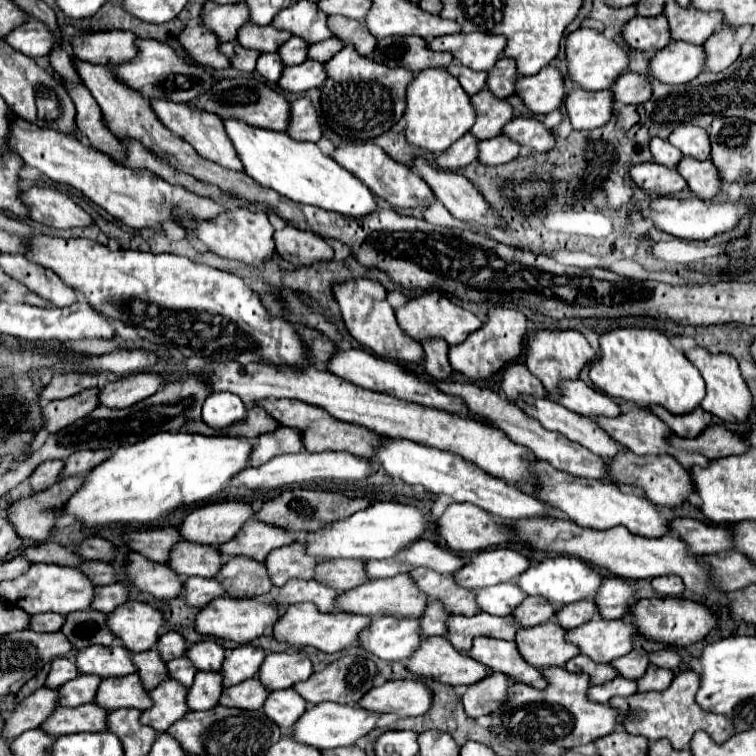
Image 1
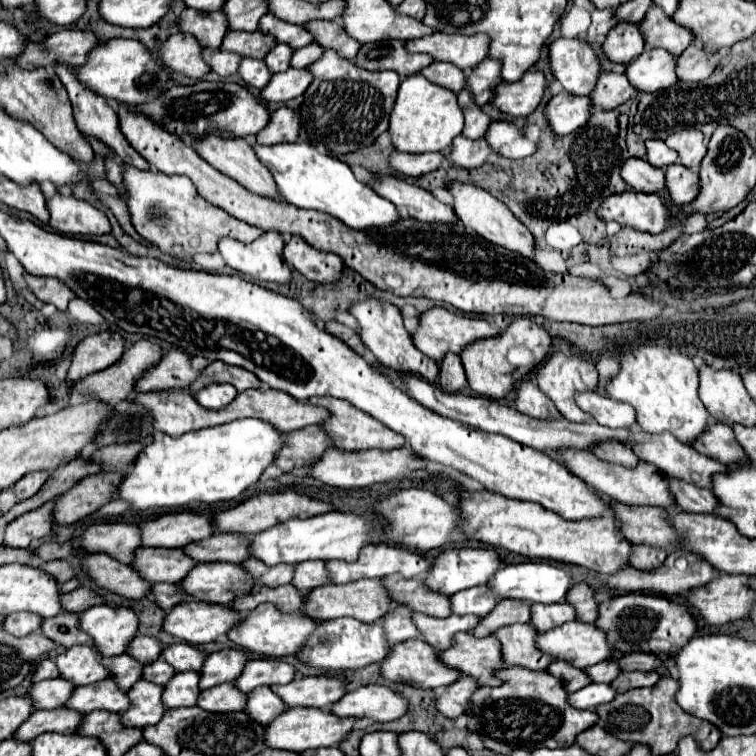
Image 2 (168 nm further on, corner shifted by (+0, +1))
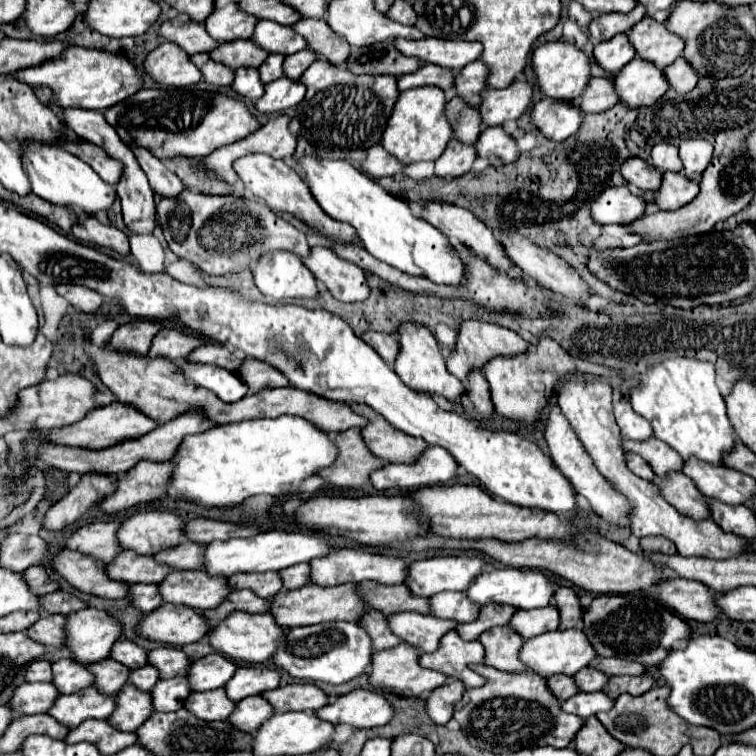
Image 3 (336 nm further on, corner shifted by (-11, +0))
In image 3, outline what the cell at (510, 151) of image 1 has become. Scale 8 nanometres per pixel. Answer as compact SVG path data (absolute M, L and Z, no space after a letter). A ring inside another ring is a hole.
M455 138L451 146L447 146L447 152L443 152L439 160L435 160L435 174L441 178L463 176L471 170L475 158L477 158L475 146L463 144L461 140Z

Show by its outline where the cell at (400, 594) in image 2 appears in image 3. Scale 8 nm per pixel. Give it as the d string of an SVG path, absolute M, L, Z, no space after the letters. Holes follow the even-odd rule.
M359 582L359 590L365 596L367 606L381 610L383 614L397 614L397 612L419 612L431 614L431 604L423 596L415 596L409 586L385 586L379 582Z

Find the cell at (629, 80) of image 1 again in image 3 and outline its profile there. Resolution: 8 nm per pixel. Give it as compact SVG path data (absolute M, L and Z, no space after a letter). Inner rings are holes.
M591 78L587 90L583 92L583 98L579 102L579 108L583 112L607 112L615 104L619 104L619 94L615 90L613 78Z

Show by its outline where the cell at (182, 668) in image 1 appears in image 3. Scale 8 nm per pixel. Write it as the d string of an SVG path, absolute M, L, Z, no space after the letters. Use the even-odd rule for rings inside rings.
M143 666L139 670L131 672L131 684L135 684L139 690L151 690L159 682L159 670L155 666Z

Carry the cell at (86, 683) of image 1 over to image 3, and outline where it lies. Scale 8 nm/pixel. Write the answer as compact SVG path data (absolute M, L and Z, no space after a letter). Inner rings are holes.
M25 682L13 692L9 704L15 714L41 714L49 712L57 698L59 692L53 682Z

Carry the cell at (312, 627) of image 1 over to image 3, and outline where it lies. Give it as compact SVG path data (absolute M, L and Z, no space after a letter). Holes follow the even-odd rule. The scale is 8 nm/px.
M235 612L227 620L213 626L209 632L209 642L215 650L223 652L225 656L233 660L245 660L245 662L265 662L269 660L275 650L285 642L285 630L275 622L275 618L267 614L247 614L247 612Z

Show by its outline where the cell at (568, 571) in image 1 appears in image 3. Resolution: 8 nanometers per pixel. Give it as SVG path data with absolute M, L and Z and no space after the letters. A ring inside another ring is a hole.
M503 568L503 570L491 570L491 572L483 572L479 574L479 578L475 578L475 584L471 584L471 588L467 590L467 596L477 602L477 604L489 604L489 602L497 602L497 604L511 604L517 606L519 610L529 610L529 608L541 608L541 606L549 606L549 600L553 598L557 590L555 580L541 572L541 570L525 570L525 568Z

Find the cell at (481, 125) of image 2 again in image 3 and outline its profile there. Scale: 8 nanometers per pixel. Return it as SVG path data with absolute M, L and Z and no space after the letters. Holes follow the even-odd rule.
M453 96L447 102L447 114L455 122L455 138L467 144L475 144L483 130L483 118L477 108L471 108L461 96Z

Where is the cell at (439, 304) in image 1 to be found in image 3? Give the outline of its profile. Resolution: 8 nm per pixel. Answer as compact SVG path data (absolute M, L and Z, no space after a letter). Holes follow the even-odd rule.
M465 320L459 326L459 336L457 336L457 344L453 348L453 352L445 358L447 370L451 374L455 374L461 382L465 382L467 372L473 368L483 368L483 364L493 358L493 356L515 356L521 354L523 350L527 350L529 344L515 334L509 328L497 326L497 324L487 324L487 322L479 322L479 320Z

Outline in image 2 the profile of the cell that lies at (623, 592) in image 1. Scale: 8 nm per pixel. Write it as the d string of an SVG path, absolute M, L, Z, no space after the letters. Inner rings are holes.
M574 583L564 601L568 601L576 609L576 621L584 623L596 621L598 603L594 601L594 589L590 589L586 583Z

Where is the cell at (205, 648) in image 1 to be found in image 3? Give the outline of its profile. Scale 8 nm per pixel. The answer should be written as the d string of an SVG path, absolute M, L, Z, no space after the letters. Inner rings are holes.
M161 646L149 652L149 664L153 664L155 668L159 668L159 672L163 674L163 678L173 678L179 674L187 674L191 668L191 658L173 646Z

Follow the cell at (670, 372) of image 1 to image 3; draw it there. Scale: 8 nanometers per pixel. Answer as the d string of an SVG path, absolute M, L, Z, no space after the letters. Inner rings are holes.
M671 358L663 360L649 368L647 382L639 384L629 392L629 402L635 412L645 416L653 426L653 436L667 442L673 450L681 454L681 458L697 456L709 464L721 464L723 454L733 448L733 426L725 414L725 402L715 384L715 368L711 362L695 360L695 358Z

